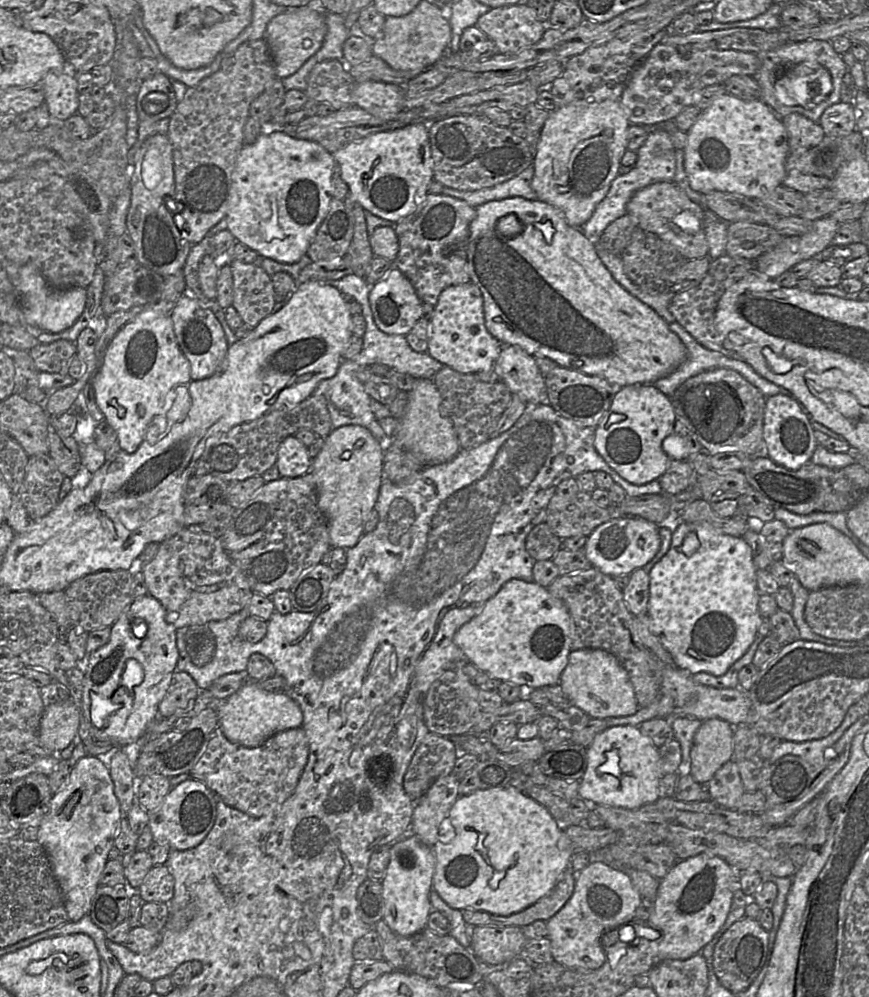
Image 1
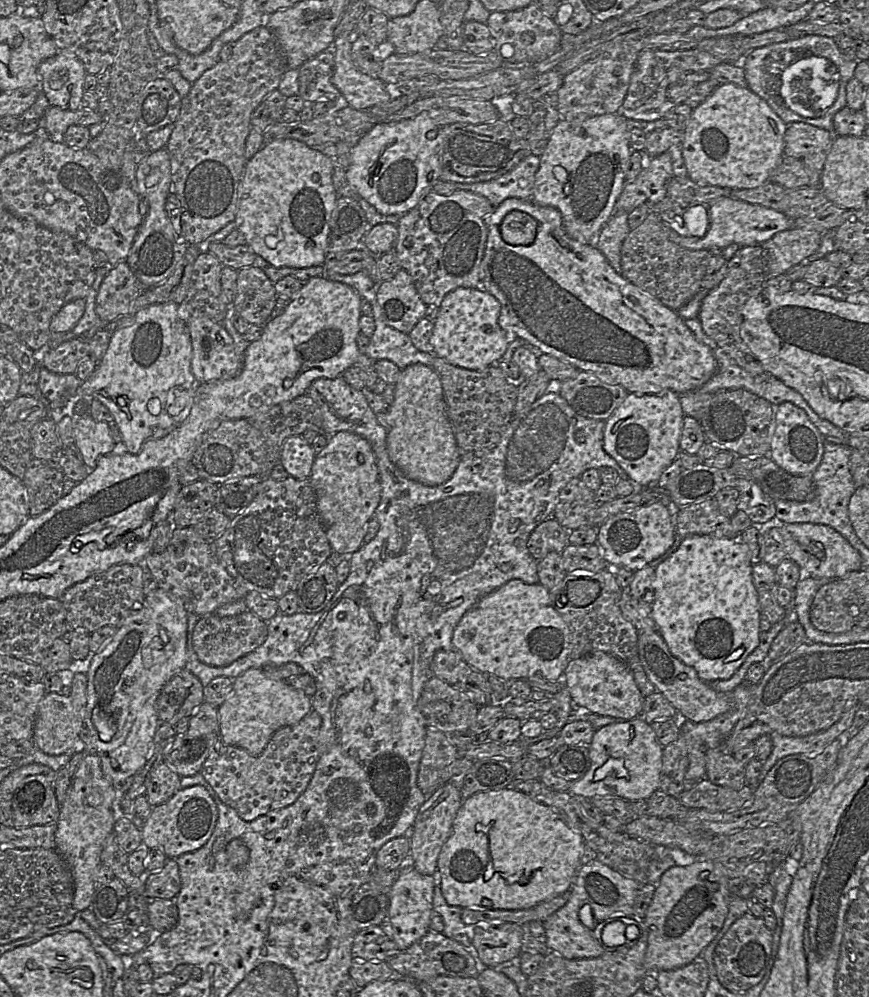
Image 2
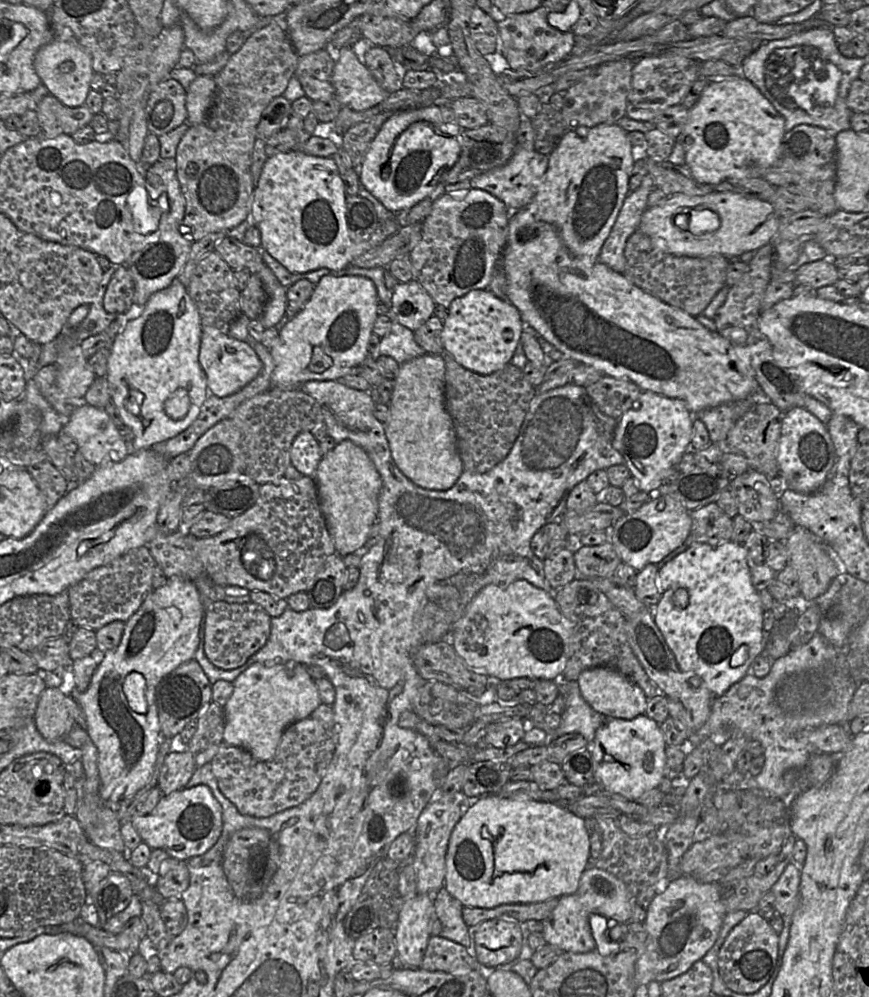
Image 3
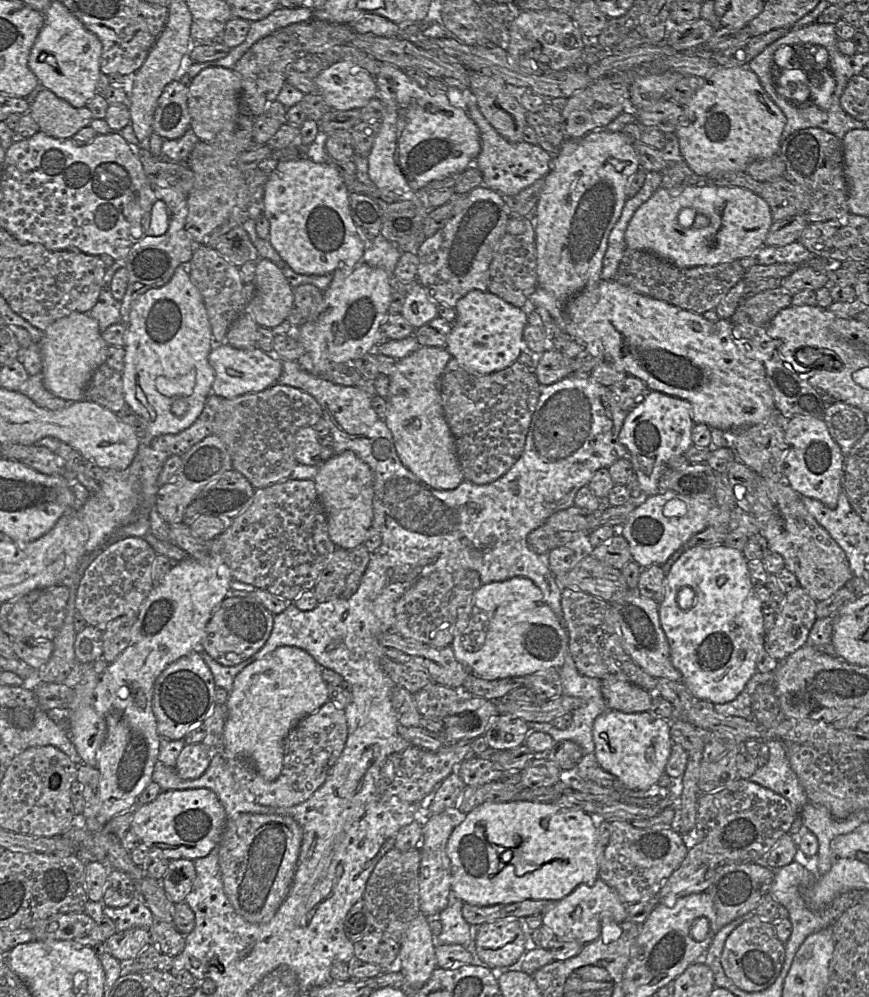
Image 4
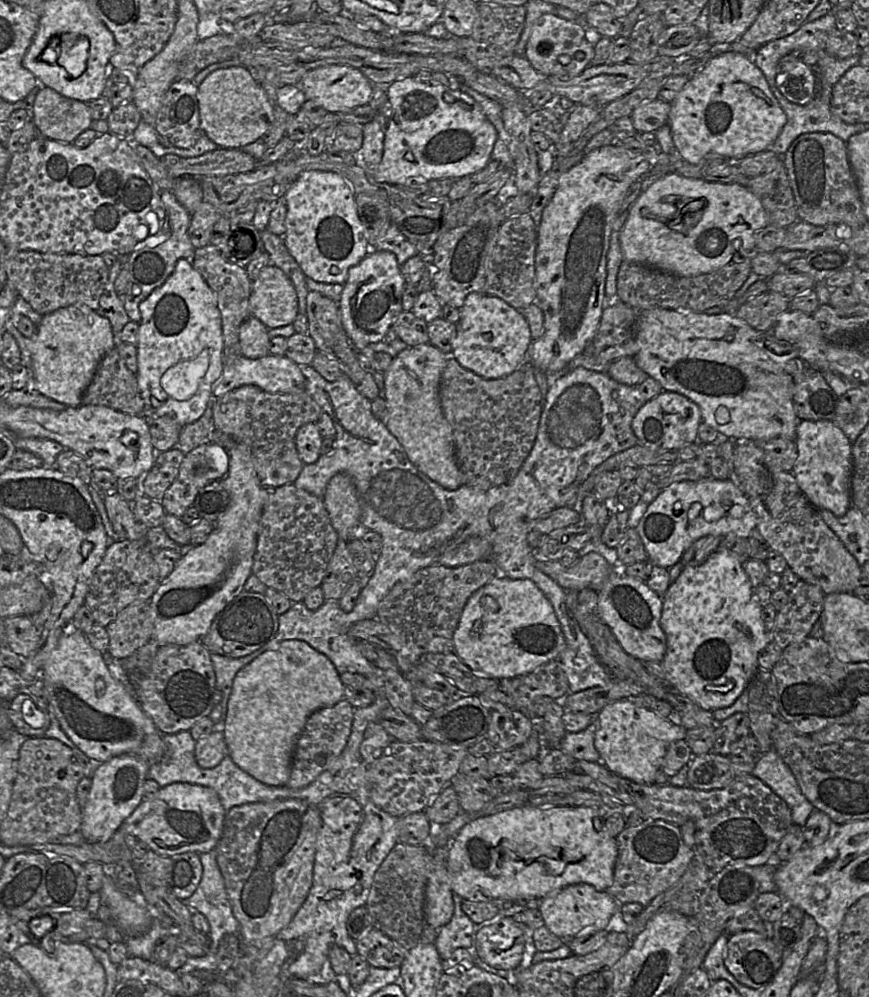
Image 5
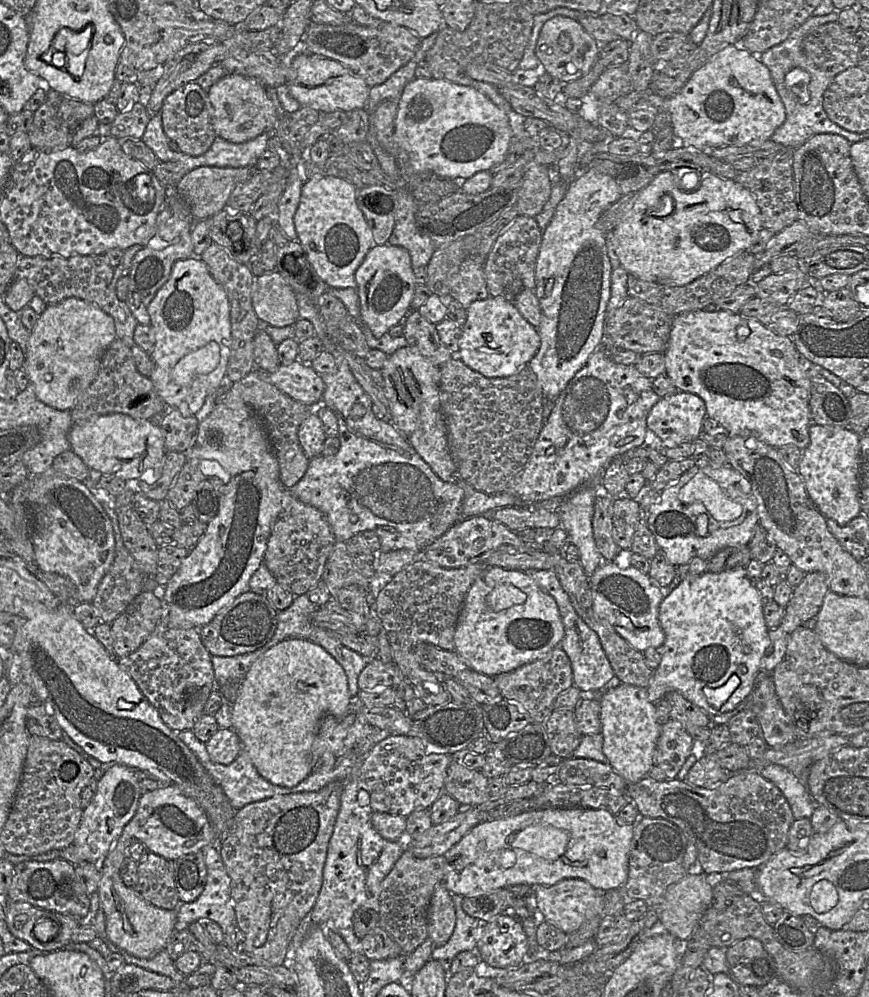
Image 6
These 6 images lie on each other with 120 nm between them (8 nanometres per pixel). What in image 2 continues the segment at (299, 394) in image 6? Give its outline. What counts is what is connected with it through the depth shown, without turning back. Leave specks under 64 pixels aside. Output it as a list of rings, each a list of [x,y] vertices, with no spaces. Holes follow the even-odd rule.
[[[190,316],[186,321],[192,344],[191,371],[199,383],[214,380],[224,380],[236,377],[243,366],[243,354],[237,351],[231,335],[226,331],[223,323],[217,323],[207,316]]]

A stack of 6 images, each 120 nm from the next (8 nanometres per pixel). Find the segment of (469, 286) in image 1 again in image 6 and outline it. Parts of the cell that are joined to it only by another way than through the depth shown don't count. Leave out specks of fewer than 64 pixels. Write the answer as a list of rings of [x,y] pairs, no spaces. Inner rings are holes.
[[[490,296],[472,302],[466,311],[467,319],[456,357],[472,370],[487,378],[509,377],[529,364],[537,353],[541,344],[538,330],[522,316],[513,302]]]

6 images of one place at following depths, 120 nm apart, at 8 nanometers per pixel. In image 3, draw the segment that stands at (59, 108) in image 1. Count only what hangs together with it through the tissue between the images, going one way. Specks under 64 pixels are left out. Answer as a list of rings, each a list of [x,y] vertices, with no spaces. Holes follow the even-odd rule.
[[[54,39],[39,48],[34,57],[34,69],[40,77],[42,84],[61,103],[68,107],[83,106],[91,88],[94,74],[92,56],[78,41],[65,41]]]

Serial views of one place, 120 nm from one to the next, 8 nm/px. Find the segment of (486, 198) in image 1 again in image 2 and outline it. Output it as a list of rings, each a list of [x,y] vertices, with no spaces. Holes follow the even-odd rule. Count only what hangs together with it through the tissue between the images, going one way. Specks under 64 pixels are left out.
[[[530,154],[500,177],[484,182],[461,183],[461,188],[456,190],[484,196],[495,208],[507,198],[532,200],[539,165],[540,156]]]

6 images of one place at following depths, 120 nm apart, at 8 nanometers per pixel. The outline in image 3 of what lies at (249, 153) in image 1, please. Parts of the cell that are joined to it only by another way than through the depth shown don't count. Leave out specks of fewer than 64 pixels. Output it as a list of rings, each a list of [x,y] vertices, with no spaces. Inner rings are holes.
[[[292,149],[287,152],[269,156],[263,166],[259,181],[254,188],[253,203],[250,212],[253,224],[259,229],[261,234],[261,246],[291,273],[306,273],[320,268],[327,268],[335,272],[346,269],[356,257],[371,249],[369,241],[359,240],[348,227],[346,218],[346,196],[343,179],[332,157],[312,156],[298,149]]]

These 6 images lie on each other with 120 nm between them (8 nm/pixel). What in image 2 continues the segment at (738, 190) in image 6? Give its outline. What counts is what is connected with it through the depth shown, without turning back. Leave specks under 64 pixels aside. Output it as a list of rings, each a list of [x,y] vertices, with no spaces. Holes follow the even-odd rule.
[[[730,196],[719,197],[704,205],[708,210],[709,227],[703,237],[680,235],[671,227],[669,239],[679,246],[691,250],[708,250],[720,254],[720,250],[736,243],[742,246],[760,246],[776,233],[788,230],[793,226],[793,220],[784,212],[779,212],[758,204],[750,204]]]

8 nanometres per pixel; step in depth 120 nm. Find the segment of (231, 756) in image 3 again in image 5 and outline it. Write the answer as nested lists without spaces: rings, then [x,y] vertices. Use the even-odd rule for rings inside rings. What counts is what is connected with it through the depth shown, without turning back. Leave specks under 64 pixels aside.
[[[346,700],[334,706],[324,707],[313,712],[307,719],[293,753],[291,773],[286,787],[303,789],[328,770],[346,747],[354,719],[354,707]]]

